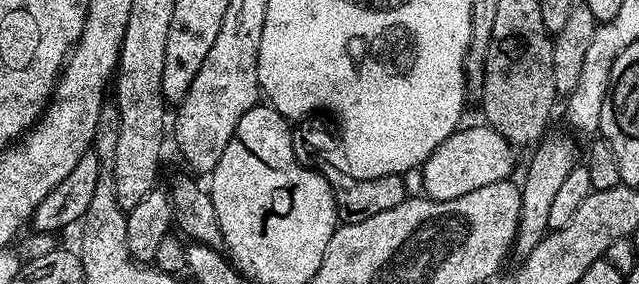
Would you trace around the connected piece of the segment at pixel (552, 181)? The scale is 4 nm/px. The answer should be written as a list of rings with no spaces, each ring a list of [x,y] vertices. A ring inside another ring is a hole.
[[[549,134],[535,148],[532,160],[528,163],[528,172],[524,175],[524,183],[520,187],[521,211],[520,225],[516,229],[514,251],[517,256],[528,255],[542,241],[549,230],[548,218],[550,217],[550,204],[558,189],[566,181],[566,177],[577,167],[576,145],[562,135]]]

